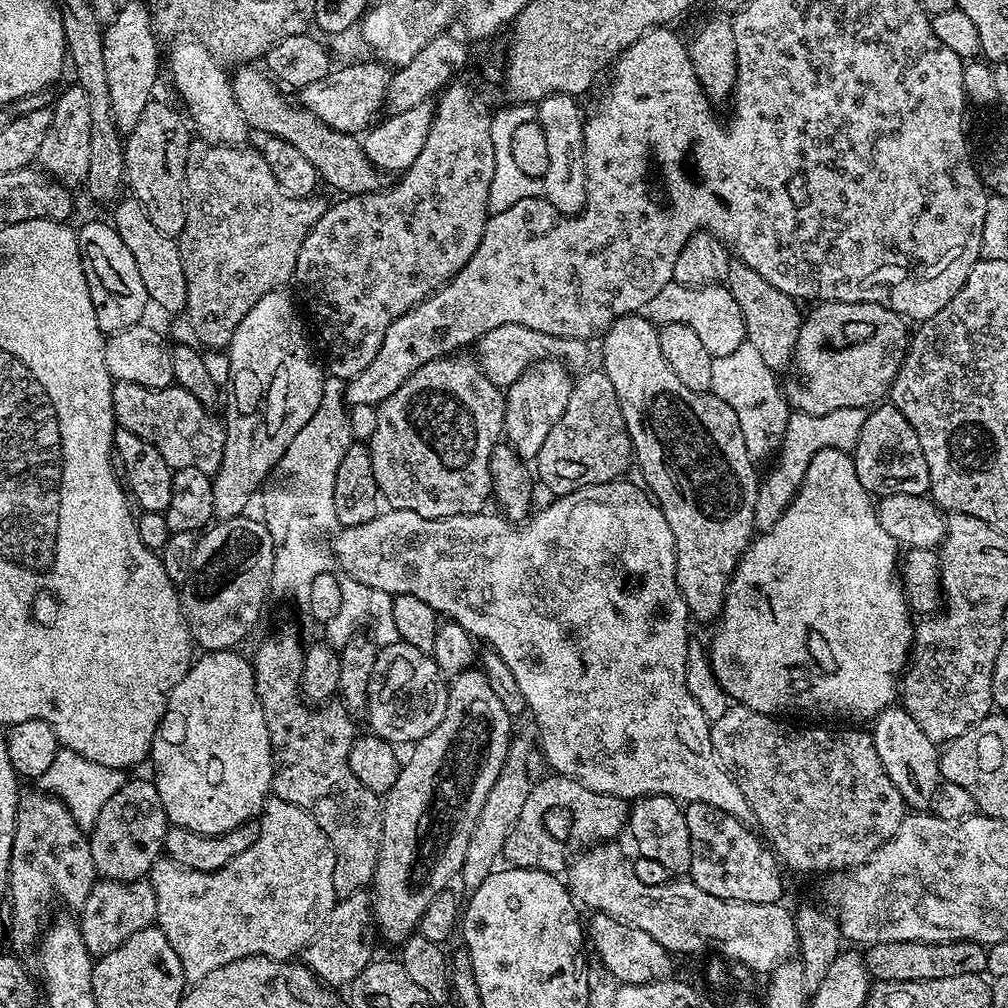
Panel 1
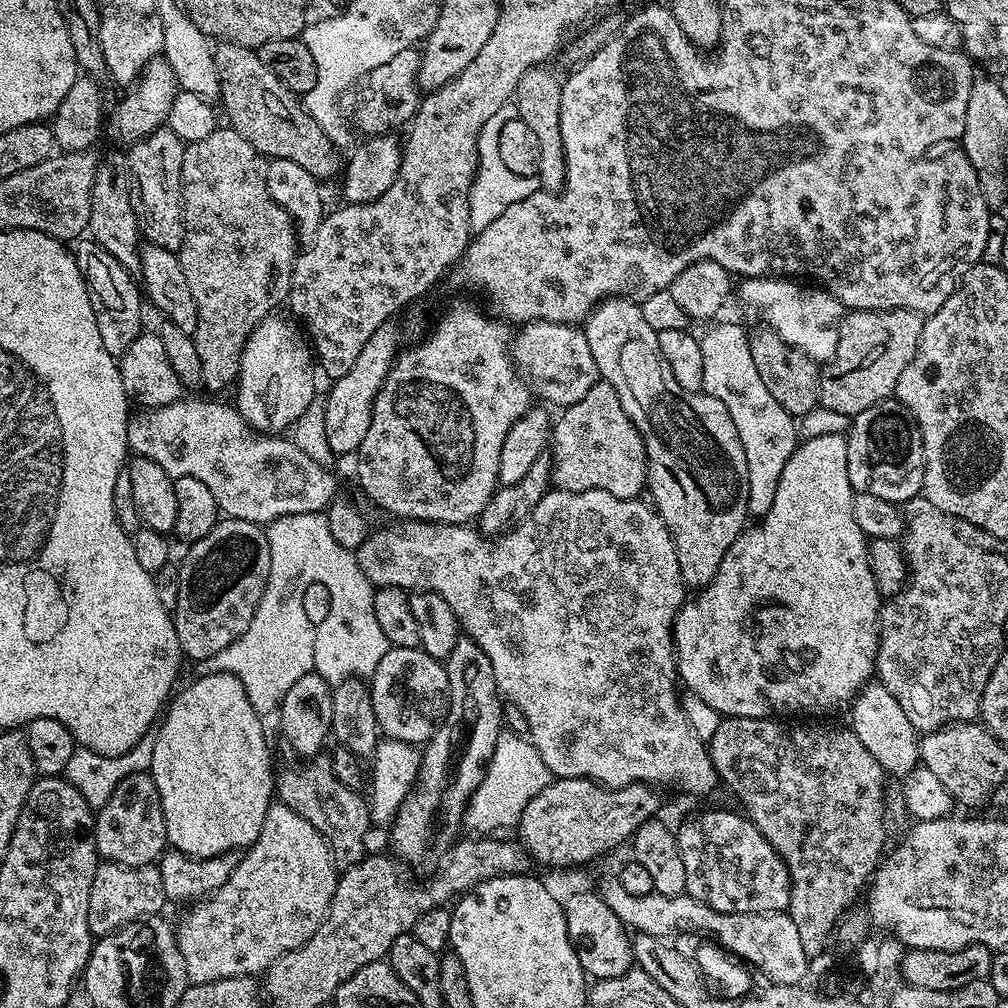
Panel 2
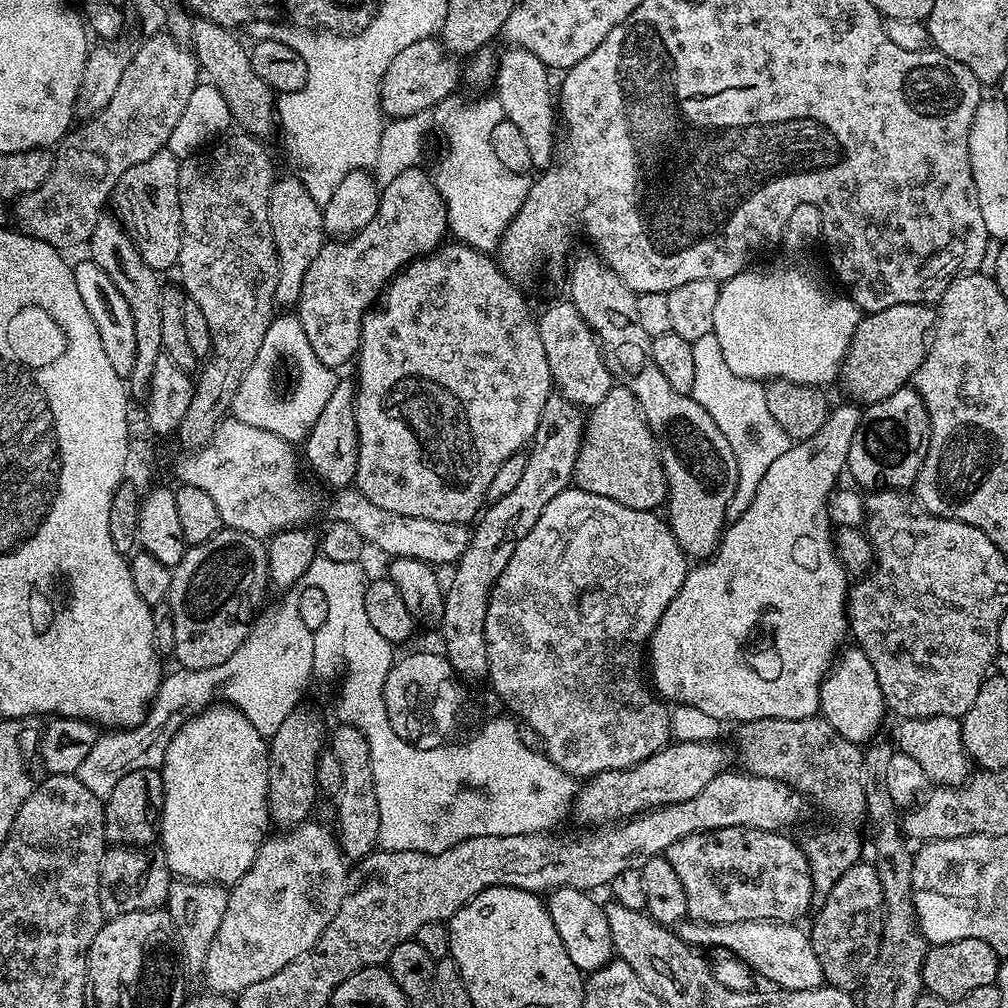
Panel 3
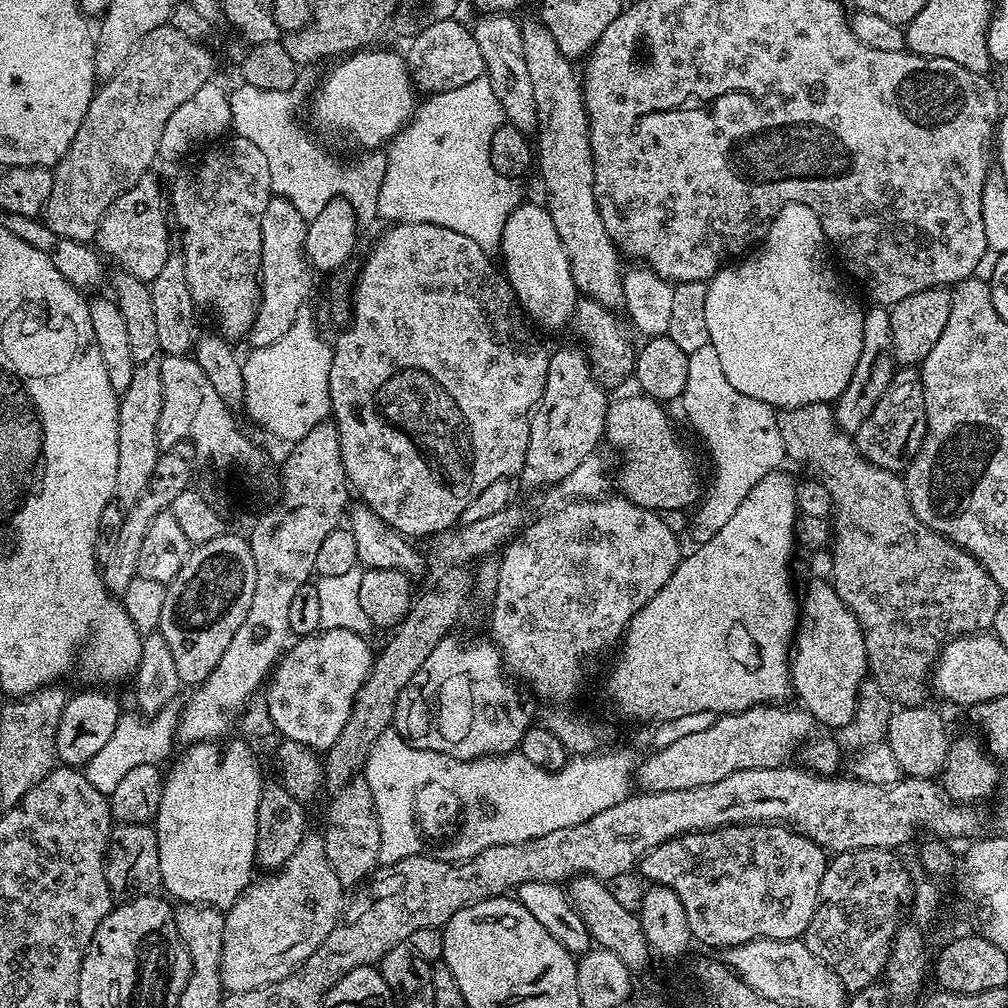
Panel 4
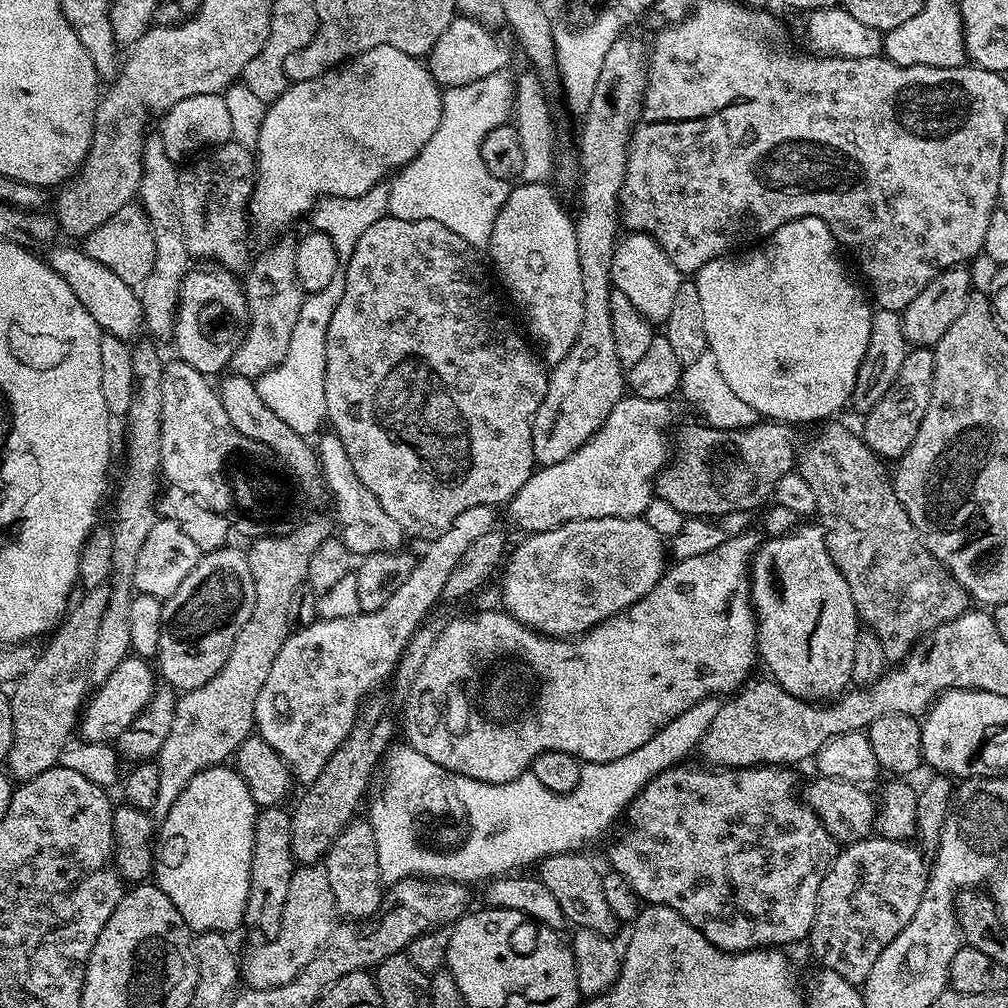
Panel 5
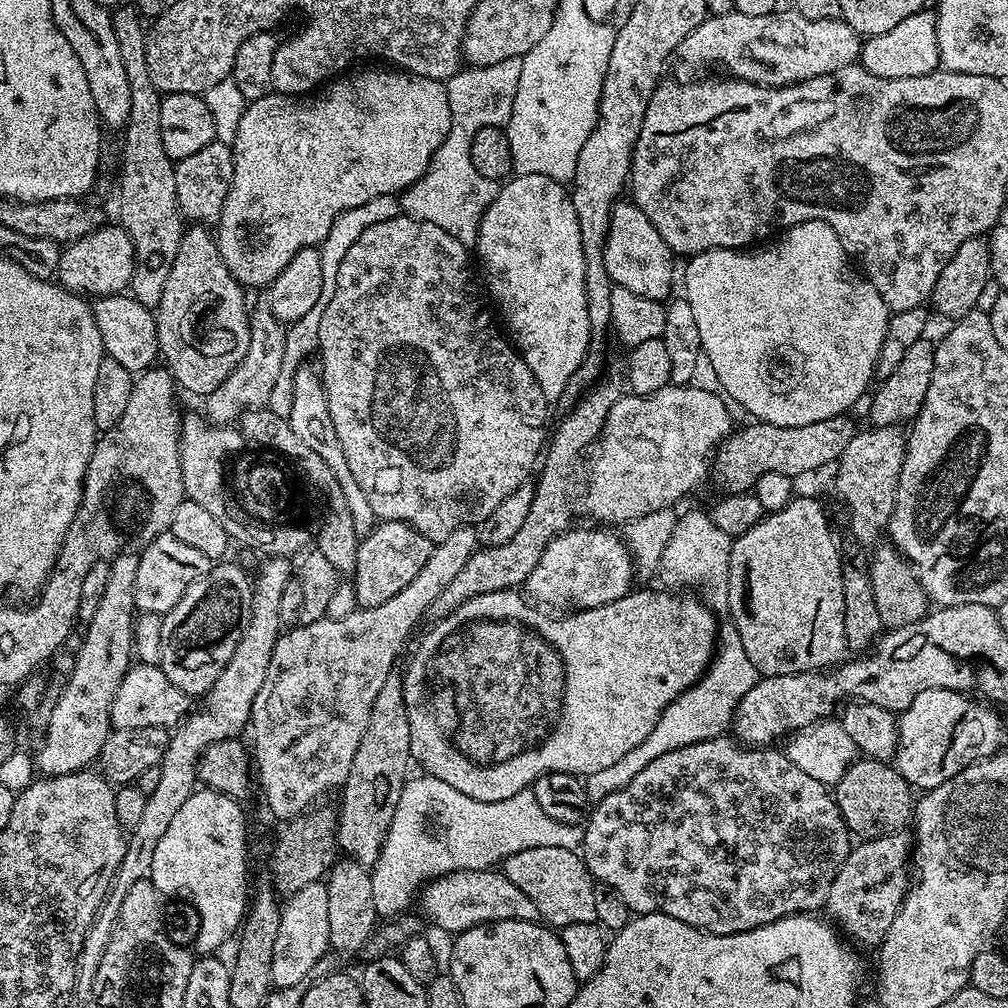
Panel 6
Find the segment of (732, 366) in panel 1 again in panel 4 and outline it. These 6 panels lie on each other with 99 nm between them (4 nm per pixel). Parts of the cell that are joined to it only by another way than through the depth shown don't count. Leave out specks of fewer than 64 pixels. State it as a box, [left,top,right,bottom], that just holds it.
[683,344,786,546]

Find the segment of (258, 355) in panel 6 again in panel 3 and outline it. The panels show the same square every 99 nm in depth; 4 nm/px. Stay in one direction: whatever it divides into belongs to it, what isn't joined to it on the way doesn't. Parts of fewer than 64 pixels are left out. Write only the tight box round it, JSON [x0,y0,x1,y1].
[268,174,326,306]

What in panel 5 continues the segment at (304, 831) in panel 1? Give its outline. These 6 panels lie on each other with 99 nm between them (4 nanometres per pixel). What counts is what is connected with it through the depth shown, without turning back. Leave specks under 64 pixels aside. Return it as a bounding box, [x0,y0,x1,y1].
[243,863,337,989]

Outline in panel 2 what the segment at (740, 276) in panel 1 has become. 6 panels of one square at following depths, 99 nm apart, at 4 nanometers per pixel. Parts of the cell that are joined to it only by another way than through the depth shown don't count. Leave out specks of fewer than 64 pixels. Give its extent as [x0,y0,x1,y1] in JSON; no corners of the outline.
[748,327,820,417]

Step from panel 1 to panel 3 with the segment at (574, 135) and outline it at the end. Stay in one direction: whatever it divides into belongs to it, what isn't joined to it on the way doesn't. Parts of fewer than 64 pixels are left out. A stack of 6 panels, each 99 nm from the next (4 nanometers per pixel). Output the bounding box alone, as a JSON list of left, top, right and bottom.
[494,46,554,166]

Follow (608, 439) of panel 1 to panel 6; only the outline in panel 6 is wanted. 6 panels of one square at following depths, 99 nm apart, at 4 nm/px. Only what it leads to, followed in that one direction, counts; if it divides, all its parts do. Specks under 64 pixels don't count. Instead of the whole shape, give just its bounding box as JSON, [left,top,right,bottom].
[714,414,858,495]

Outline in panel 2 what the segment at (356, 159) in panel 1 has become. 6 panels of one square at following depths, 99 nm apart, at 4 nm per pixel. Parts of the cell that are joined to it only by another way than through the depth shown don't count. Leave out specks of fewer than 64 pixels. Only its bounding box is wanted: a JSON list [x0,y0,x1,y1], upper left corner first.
[213,41,342,180]

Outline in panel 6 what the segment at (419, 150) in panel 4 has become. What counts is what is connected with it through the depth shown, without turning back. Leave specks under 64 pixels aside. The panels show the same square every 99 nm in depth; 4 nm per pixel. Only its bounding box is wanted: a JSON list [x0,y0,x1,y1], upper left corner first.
[399,56,522,246]

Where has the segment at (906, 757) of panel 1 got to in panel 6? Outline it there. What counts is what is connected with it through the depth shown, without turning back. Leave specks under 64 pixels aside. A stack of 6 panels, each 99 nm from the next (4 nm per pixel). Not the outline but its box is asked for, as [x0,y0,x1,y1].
[726,495,848,676]

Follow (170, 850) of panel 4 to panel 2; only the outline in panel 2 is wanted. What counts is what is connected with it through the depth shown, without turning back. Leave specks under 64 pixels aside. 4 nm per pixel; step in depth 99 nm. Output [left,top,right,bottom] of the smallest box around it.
[150,672,274,860]

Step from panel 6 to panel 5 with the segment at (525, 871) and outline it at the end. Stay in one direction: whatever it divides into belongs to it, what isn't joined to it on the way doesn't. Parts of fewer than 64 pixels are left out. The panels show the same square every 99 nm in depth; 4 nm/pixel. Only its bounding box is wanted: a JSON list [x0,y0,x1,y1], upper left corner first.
[538,851,618,936]

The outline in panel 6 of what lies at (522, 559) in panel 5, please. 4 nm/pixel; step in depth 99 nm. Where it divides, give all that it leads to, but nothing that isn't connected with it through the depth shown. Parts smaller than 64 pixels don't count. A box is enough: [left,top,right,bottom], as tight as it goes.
[526,526,634,610]

